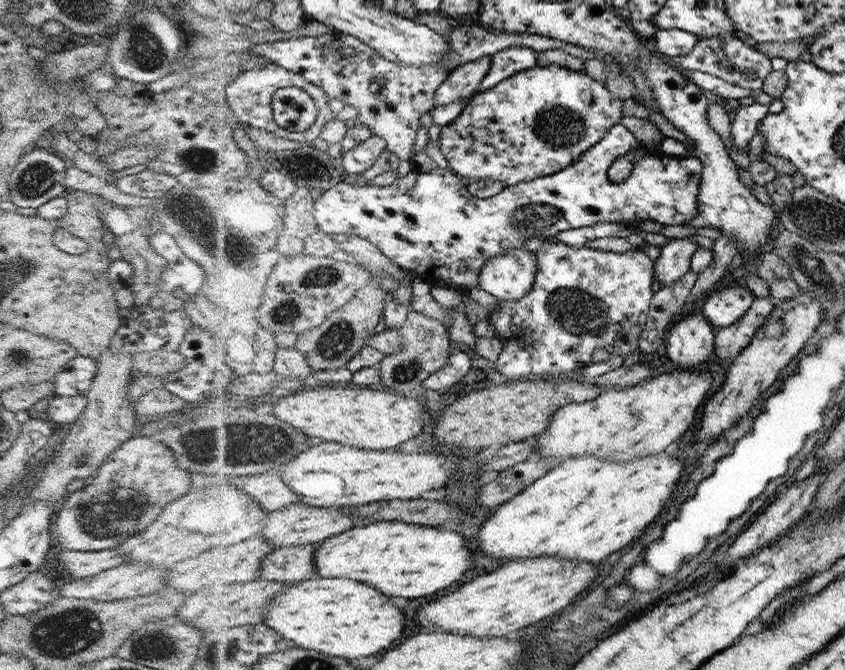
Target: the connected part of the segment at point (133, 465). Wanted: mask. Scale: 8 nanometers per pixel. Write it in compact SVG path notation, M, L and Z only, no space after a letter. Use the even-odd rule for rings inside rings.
M136 433L125 440L102 464L98 474L86 478L85 485L80 490L66 496L53 517L53 532L57 534L63 550L98 551L120 547L128 538L146 530L167 504L188 494L188 486L193 484L190 480L195 480L195 476L179 468L178 463L174 461L174 453L159 437L146 437Z

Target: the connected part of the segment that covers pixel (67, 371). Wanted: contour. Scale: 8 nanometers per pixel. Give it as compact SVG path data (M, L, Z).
M76 355L68 364L55 376L56 395L70 397L86 395L97 373L97 359L84 355Z

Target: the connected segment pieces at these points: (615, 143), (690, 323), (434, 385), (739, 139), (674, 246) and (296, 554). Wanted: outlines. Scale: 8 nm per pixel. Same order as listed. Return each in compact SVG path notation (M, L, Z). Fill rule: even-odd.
M621 123L615 124L602 140L594 145L592 148L588 149L586 152L580 155L578 160L572 162L567 169L560 170L559 173L555 173L549 176L544 176L542 178L536 178L530 182L522 182L514 186L508 186L502 190L502 193L496 194L494 197L489 197L486 199L480 199L472 194L466 192L466 186L464 186L464 179L454 172L453 169L436 168L432 172L420 173L414 168L406 178L399 179L396 183L391 186L376 186L370 182L370 184L360 187L358 185L352 184L351 179L343 179L340 185L328 190L322 197L317 200L315 204L314 215L319 226L328 234L346 234L362 236L378 244L378 247L382 249L392 260L396 261L401 267L408 270L412 275L415 276L417 280L422 280L425 283L439 284L439 282L445 282L449 285L448 288L457 288L462 290L463 286L478 286L479 277L481 276L481 270L483 266L487 264L491 258L499 256L499 254L504 254L509 252L509 250L524 250L524 246L528 246L528 242L532 242L532 238L537 238L546 242L547 240L556 240L556 235L563 233L566 230L586 228L588 226L596 226L597 224L602 224L602 222L617 222L621 224L631 225L633 220L653 220L654 222L659 222L661 225L668 226L689 226L690 222L693 222L699 214L699 188L700 180L702 180L702 173L704 166L700 163L700 160L696 157L685 156L678 158L678 156L671 156L665 154L660 150L660 147L655 147L653 152L645 154L644 157L638 157L634 163L632 163L632 173L630 177L624 181L622 184L612 183L610 176L610 169L619 161L620 158L624 158L625 154L630 151L635 151L639 145L640 139L634 138L632 133L628 131L626 126Z
M703 310L693 311L692 316L687 317L683 314L676 319L667 332L665 341L665 352L669 362L681 368L698 368L704 362L708 362L708 358L712 356L712 342L714 340L714 330L712 326L706 322L706 317L702 316Z
M460 351L450 357L449 363L427 378L425 388L430 390L450 390L464 380L470 370L470 356Z
M760 102L739 107L731 122L731 139L736 150L742 150L749 145L760 121L769 113L768 107Z
M692 236L672 239L660 248L660 255L655 262L657 286L664 288L676 282L691 270L691 260L698 244L692 241Z
M321 543L279 547L263 562L263 579L281 582L305 581L320 576L317 550Z

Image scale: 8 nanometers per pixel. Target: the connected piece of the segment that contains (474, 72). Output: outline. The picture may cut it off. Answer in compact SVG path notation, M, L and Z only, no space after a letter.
M482 57L480 60L464 63L452 72L448 80L439 88L437 94L437 104L456 104L462 102L477 92L477 88L487 76L488 69L491 68L491 57Z

